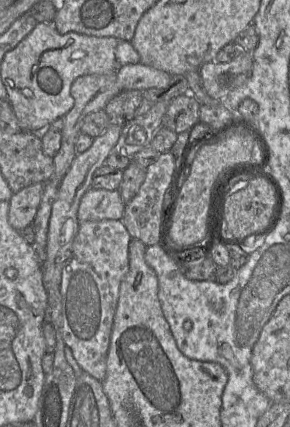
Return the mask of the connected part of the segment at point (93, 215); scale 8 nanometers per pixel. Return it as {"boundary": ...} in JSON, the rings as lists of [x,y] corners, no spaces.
{"boundary":[[[90,188],[81,198],[79,224],[86,221],[122,220],[125,203],[119,190]]]}

